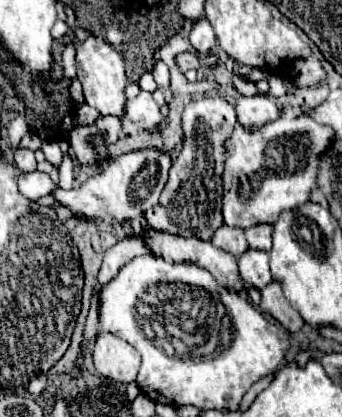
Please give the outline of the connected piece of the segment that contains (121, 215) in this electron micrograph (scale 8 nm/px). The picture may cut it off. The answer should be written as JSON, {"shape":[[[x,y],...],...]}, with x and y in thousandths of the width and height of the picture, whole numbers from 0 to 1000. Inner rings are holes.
{"shape":[[[404,360],[404,365],[357,369],[339,384],[327,384],[310,408],[257,427],[240,446],[211,456],[158,451],[146,470],[170,489],[205,499],[211,513],[251,518],[251,523],[292,523],[316,537],[327,528],[363,537],[415,518],[439,494],[462,484],[462,470],[491,427],[497,393],[503,393],[497,374],[468,360]]]}

